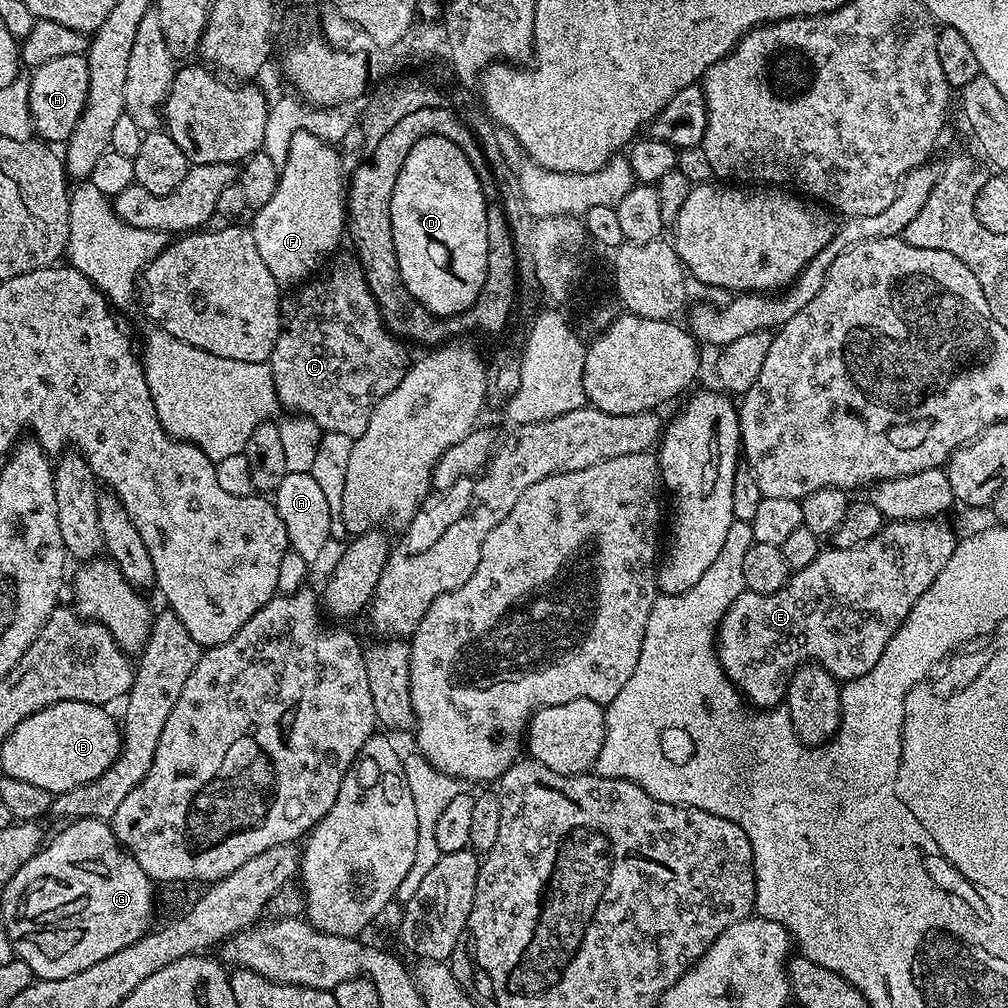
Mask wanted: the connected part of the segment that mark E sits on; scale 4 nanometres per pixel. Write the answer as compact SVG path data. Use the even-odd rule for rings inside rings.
M944 518L894 520L885 523L884 527L878 530L878 534L874 534L874 538L863 540L861 544L855 544L849 548L825 547L814 558L814 562L810 562L810 566L792 572L787 582L774 594L758 594L747 590L738 594L738 598L734 598L732 605L724 611L724 617L720 619L720 627L716 630L716 656L720 659L720 665L724 668L725 677L740 689L749 705L760 710L775 708L785 699L788 679L795 674L796 669L801 664L809 662L818 664L825 668L837 682L858 682L868 675L868 671L874 666L874 662L878 662L878 658L882 656L882 650L892 643L892 638L898 630L898 626L902 624L906 614L914 606L914 602L918 602L918 598L922 598L922 594L926 594L930 582L934 582L934 578L938 578L939 572L942 571L942 566L946 566L950 562L950 554L954 554L957 543L958 535L956 536L955 530L944 521Z

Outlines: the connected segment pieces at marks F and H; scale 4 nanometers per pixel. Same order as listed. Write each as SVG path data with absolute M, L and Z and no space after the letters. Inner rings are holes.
M307 130L295 133L274 198L270 198L266 206L255 209L253 216L256 217L250 221L258 254L262 254L262 262L266 262L270 274L274 274L276 283L281 286L296 286L307 281L339 249L336 247L340 244L340 235L343 237L346 232L346 172L340 169L340 156L331 148L332 144L325 143Z
M67 56L46 62L46 66L31 73L29 86L28 110L32 115L35 135L45 142L67 141L87 102L88 70L85 57Z

